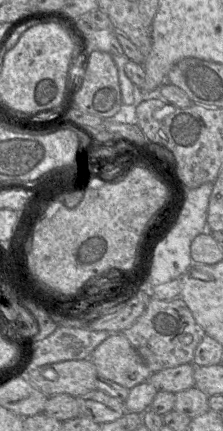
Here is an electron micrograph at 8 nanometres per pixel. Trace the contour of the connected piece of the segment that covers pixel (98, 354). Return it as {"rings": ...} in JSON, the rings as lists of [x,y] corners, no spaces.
{"rings":[[[112,333],[96,347],[89,359],[96,367],[99,378],[110,380],[127,389],[148,380],[152,372],[123,333]]]}

